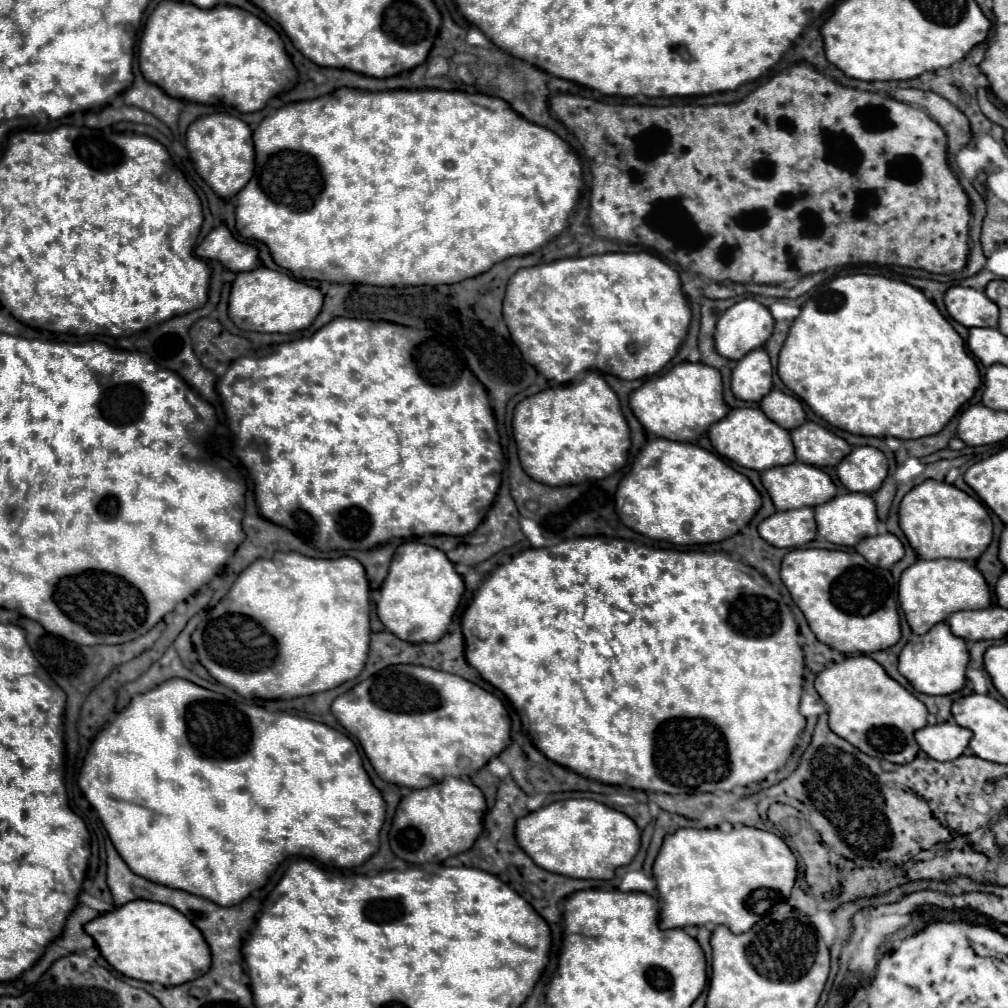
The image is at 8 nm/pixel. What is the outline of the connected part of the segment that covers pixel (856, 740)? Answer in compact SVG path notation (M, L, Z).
M864 654L846 656L842 662L818 672L814 686L828 704L828 726L834 734L848 740L860 752L880 760L908 764L916 758L920 748L914 732L928 724L928 710L916 696L892 680L876 660Z

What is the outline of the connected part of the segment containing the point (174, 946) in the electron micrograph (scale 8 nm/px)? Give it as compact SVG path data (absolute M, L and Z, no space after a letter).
M132 900L112 912L96 916L84 930L94 938L106 962L116 972L134 980L176 986L206 974L212 962L210 948L200 930L182 912L160 902Z

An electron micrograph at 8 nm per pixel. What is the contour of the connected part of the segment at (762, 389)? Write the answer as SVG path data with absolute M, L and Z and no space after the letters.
M764 348L748 352L732 370L732 392L740 400L760 402L772 390L772 364Z

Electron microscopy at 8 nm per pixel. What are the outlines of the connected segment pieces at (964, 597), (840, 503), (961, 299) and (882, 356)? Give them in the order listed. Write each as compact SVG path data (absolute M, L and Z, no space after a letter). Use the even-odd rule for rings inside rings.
M916 560L908 566L898 582L898 600L912 632L924 634L934 624L944 622L958 610L982 610L990 606L990 588L980 570L966 560Z
M838 494L834 496L828 504L816 506L814 508L816 524L818 524L818 534L824 536L828 542L838 544L838 546L856 546L864 536L876 536L876 504L868 494Z
M952 286L944 296L946 312L966 328L988 326L998 328L998 306L980 290Z
M850 274L850 276L838 276L830 282L826 282L824 286L820 286L810 298L808 302L802 306L802 312L796 320L792 320L792 326L788 330L788 336L784 340L784 346L780 350L780 360L778 360L778 376L780 380L786 384L788 390L792 390L798 398L802 398L806 404L810 404L812 412L826 420L828 424L846 430L850 434L860 434L860 436L894 436L899 439L919 439L924 436L932 436L938 434L950 420L952 416L958 412L958 408L962 404L966 404L976 388L980 386L980 372L978 366L974 362L974 358L966 352L964 348L964 340L960 338L960 334L952 328L952 324L940 314L940 310L914 286L900 282L900 280L892 280L886 276L878 276L878 274Z

